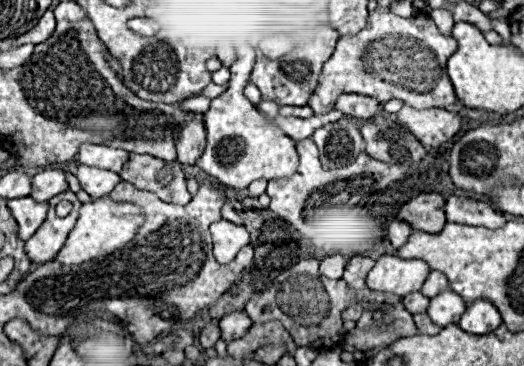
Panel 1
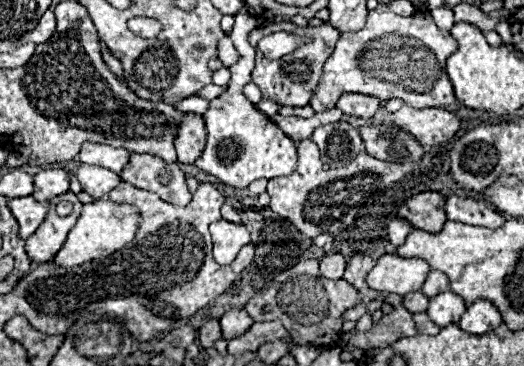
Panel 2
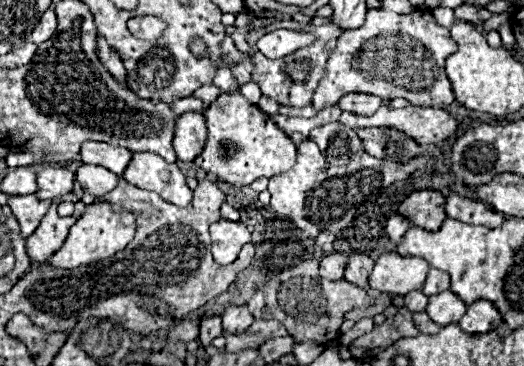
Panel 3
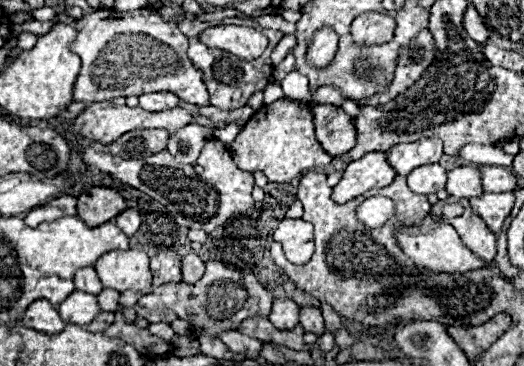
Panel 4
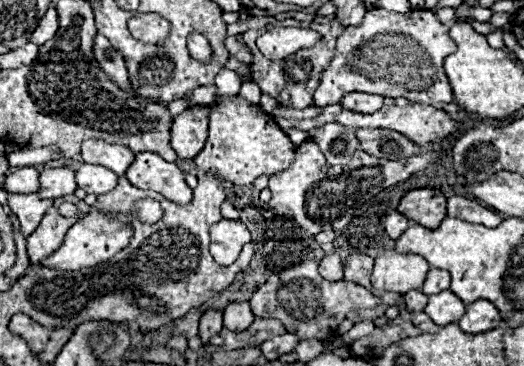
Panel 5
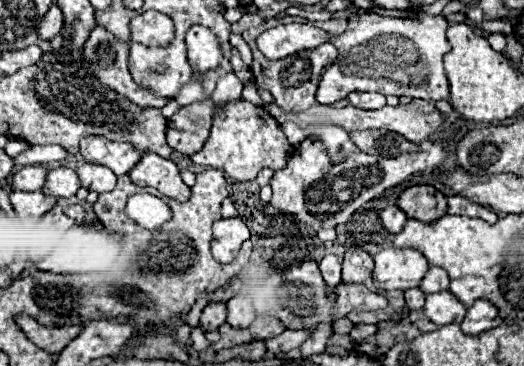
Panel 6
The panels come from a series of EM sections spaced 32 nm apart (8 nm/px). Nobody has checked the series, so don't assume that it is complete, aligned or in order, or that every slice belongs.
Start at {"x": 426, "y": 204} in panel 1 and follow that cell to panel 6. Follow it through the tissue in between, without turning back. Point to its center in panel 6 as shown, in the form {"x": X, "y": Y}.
{"x": 425, "y": 203}

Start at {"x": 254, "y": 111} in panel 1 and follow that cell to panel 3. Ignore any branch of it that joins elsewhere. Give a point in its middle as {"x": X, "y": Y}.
{"x": 243, "y": 145}

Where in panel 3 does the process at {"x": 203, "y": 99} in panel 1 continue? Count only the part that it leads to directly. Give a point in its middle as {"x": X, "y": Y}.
{"x": 189, "y": 104}

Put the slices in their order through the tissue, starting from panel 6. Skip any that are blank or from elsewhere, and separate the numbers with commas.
6, 4, 5, 3, 2, 1

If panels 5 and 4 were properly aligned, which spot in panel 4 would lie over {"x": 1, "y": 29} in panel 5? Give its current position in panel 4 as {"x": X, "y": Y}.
{"x": 522, "y": 29}

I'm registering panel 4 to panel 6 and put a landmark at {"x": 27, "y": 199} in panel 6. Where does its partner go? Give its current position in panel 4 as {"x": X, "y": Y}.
{"x": 496, "y": 199}

